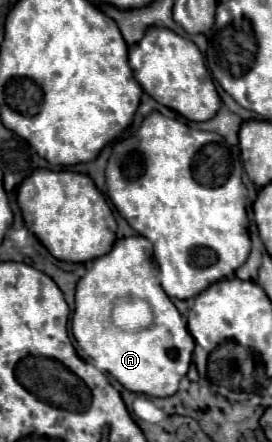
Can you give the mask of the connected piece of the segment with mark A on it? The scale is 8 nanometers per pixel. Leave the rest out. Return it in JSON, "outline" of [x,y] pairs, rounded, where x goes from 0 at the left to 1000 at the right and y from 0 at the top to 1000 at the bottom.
{"outline":[[[438,538],[408,570],[349,584],[327,597],[320,620],[283,638],[261,751],[298,805],[364,837],[408,846],[452,878],[504,891],[607,900],[651,887],[665,855],[688,846],[717,774],[688,747],[684,717],[665,713],[629,674],[607,665],[577,620],[585,611],[563,584],[563,552],[540,538]]]}

